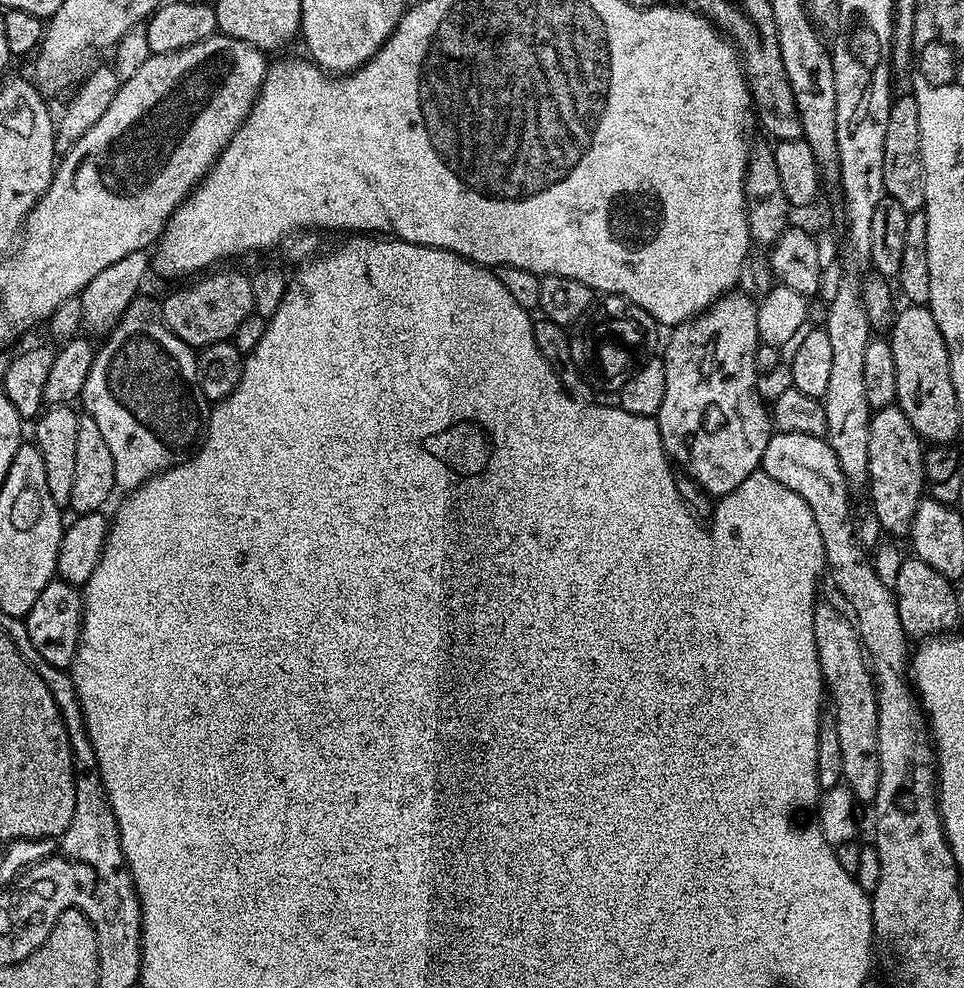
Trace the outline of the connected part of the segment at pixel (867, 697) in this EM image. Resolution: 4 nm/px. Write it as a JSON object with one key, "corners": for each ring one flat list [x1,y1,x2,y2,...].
{"corners":[[817,603,814,614,814,638,824,675,827,697,832,698,831,715,836,721,838,742,842,746,843,783,856,795,857,801,875,801,878,794,878,702,870,665,855,623,843,616,832,604]]}

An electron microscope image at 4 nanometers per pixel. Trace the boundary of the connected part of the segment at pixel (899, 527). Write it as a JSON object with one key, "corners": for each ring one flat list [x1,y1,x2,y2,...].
{"corners":[[898,406,882,408,873,411,870,416,870,458,868,459,868,484,872,488,872,506,871,511,876,514,881,529,888,532,889,537,900,538,896,536,907,537,912,530,912,519,914,518,920,501,925,499,926,485,924,482,924,454,922,441,910,426,906,414]]}

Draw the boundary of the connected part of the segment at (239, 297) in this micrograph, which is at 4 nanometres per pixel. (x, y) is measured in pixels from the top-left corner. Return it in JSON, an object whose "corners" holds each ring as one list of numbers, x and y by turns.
{"corners":[[240,272,206,275,210,274,201,275,197,284,180,288,162,300,164,320,168,323,169,330,193,350,205,348,214,342,232,340,238,326,242,326,242,322,246,322,246,318,254,312,254,295,247,275,243,276]]}

